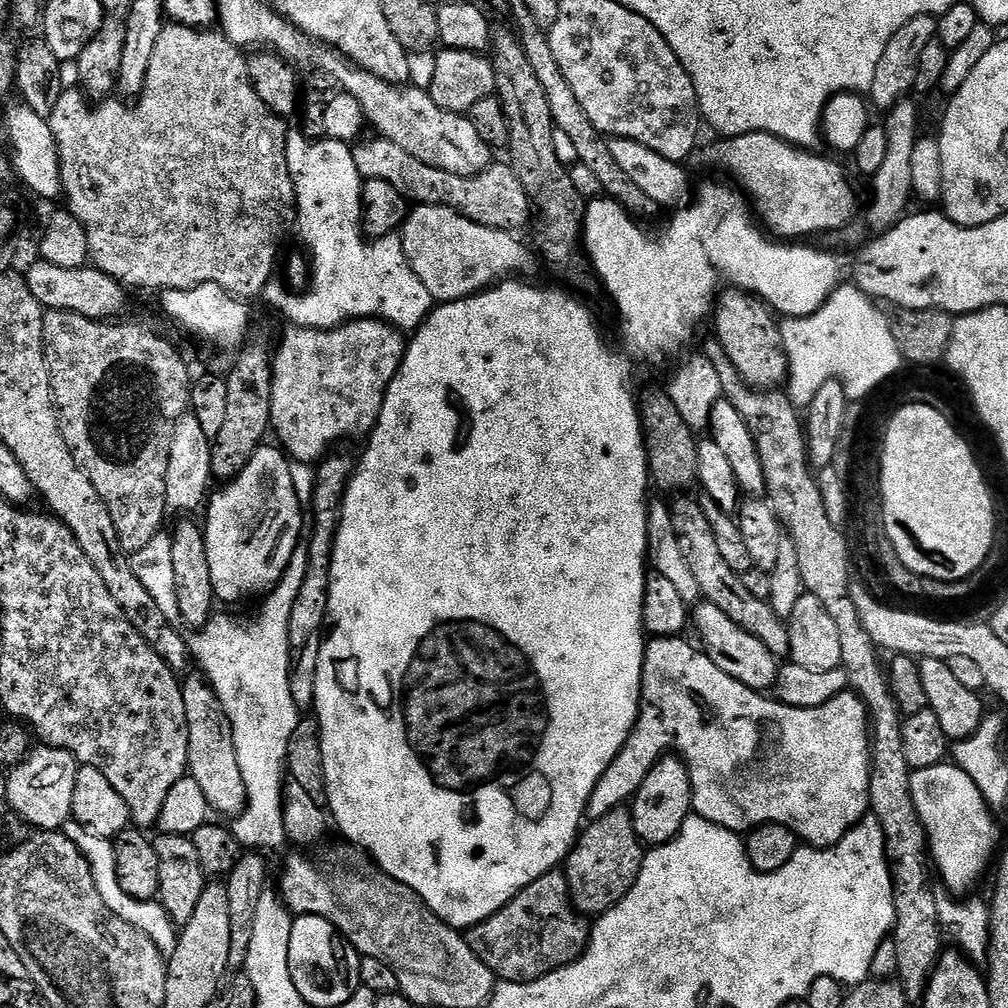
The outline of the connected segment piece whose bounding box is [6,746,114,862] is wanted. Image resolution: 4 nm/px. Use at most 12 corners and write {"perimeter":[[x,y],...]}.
{"perimeter":[[36,747],[7,773],[9,809],[89,861],[113,841],[72,819],[76,756]]}

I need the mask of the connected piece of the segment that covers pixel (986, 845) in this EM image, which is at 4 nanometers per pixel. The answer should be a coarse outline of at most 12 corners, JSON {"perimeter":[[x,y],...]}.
{"perimeter":[[954,762],[915,769],[910,794],[952,892],[993,863],[1000,828]]}

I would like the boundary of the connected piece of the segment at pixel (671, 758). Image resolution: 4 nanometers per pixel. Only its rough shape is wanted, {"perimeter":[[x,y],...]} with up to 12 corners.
{"perimeter":[[679,755],[646,774],[630,804],[641,844],[668,844],[693,815]]}

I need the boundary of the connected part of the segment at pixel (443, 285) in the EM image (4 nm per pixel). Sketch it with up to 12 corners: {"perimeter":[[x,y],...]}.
{"perimeter":[[413,207],[410,270],[436,302],[520,274],[512,232],[454,210]]}

